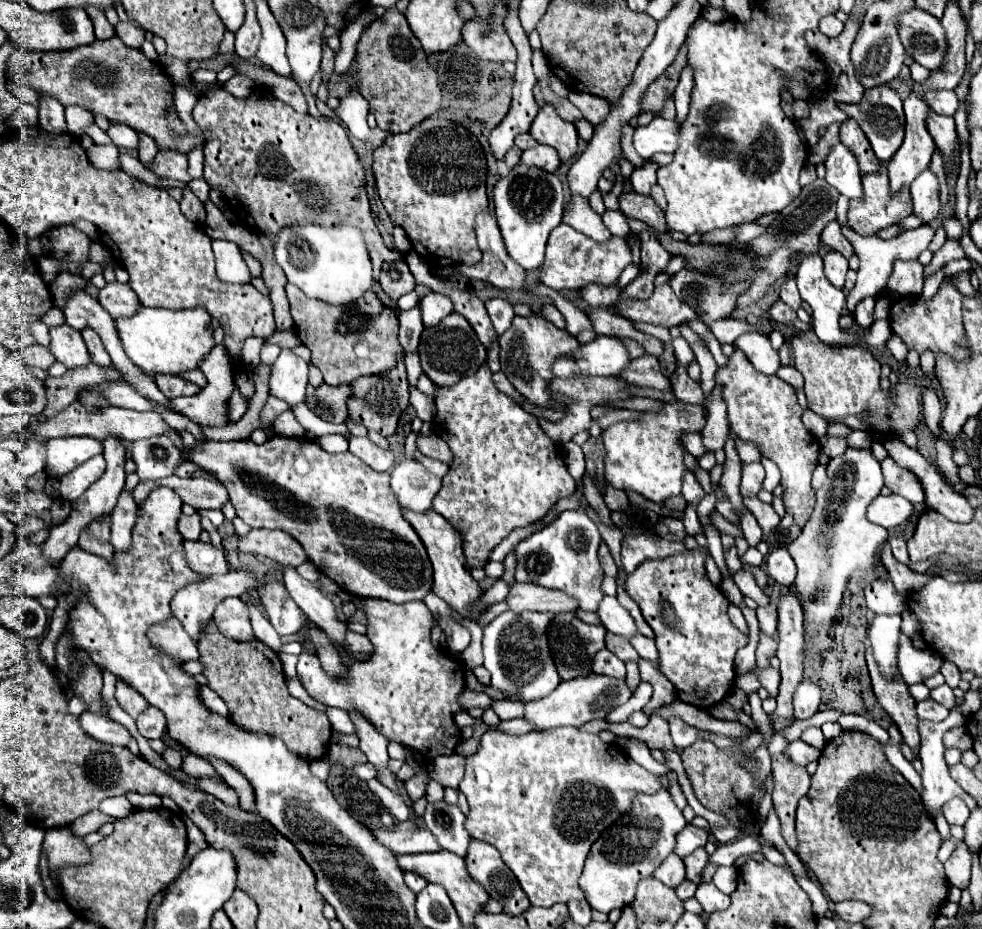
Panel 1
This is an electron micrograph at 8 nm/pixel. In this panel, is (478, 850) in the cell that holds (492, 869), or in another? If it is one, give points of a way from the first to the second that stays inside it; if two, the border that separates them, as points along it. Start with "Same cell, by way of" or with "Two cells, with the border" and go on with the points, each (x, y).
Same cell, by way of (480, 862)

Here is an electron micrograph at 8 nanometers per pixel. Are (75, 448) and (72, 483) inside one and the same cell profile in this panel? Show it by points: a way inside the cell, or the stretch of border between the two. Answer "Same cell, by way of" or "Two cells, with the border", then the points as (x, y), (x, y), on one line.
Two cells, with the border (57, 478), (71, 473), (75, 468), (93, 458), (93, 456), (103, 453)

